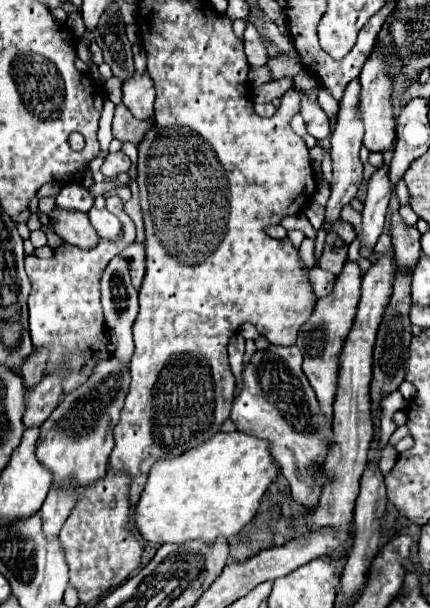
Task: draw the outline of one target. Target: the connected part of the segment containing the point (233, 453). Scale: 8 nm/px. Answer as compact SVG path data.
M219 431L201 447L189 449L187 453L173 459L157 461L149 471L145 489L135 509L135 523L143 539L155 545L187 543L193 539L211 543L217 537L231 539L233 535L237 535L239 529L243 529L241 525L247 525L247 521L251 521L251 517L257 515L265 491L269 489L271 483L275 483L279 475L277 461L269 449L271 443L267 439L259 439L241 431L233 431L233 433Z

